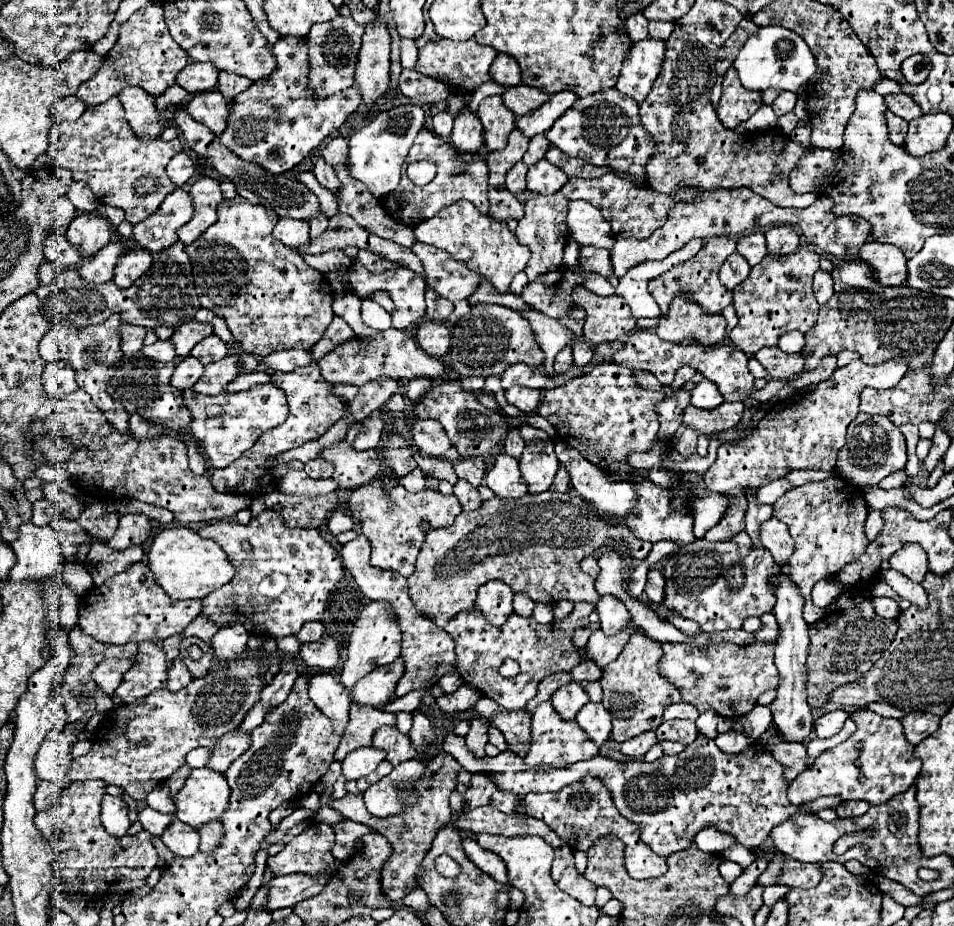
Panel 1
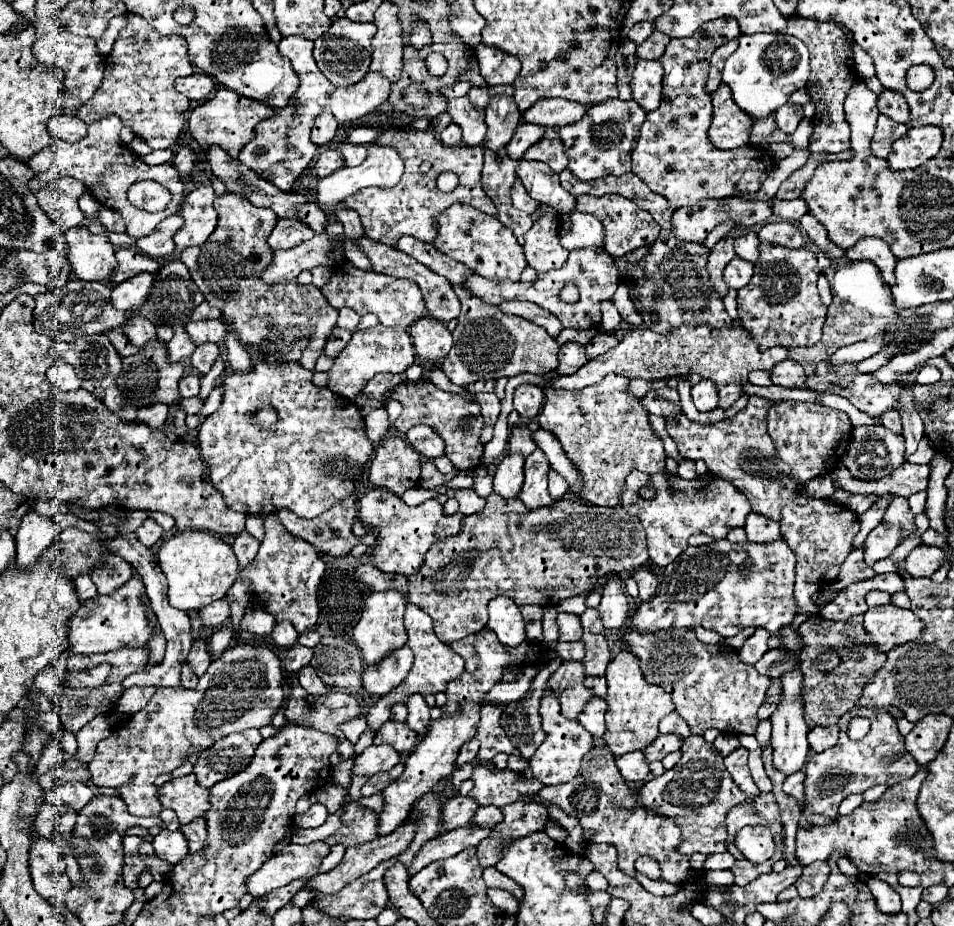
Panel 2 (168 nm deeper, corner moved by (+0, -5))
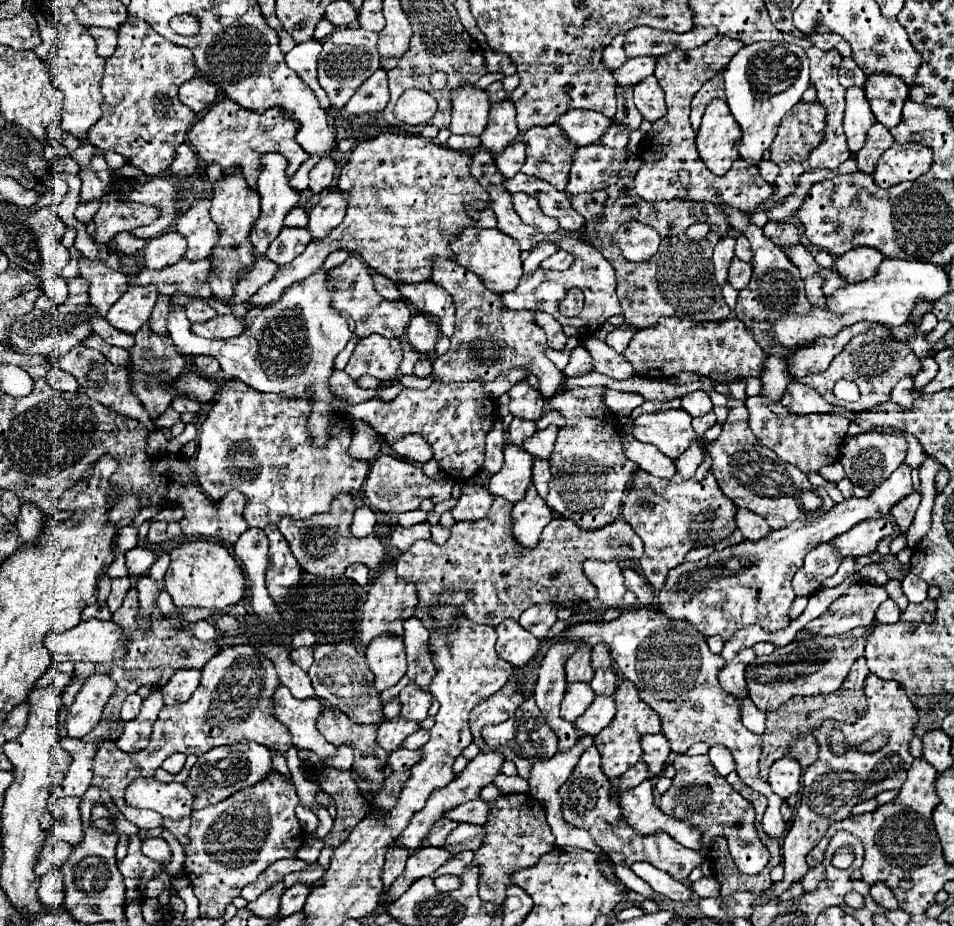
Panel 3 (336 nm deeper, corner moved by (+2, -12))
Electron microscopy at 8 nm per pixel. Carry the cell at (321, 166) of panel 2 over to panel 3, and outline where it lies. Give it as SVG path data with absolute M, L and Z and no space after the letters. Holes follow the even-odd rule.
M321 159L311 171L309 171L309 189L311 193L321 193L331 187L335 175L335 161L333 159Z

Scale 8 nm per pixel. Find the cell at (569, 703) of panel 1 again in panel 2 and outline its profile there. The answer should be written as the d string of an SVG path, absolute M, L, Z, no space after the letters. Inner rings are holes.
M573 684L569 686L565 692L559 694L559 702L561 702L561 714L569 720L575 720L583 706L591 700L593 692L589 688L585 688L583 684Z

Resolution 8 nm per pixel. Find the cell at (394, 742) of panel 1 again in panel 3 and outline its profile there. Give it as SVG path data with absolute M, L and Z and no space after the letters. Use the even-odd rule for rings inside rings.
M395 717L395 719L385 719L379 729L377 729L377 743L387 751L393 753L395 749L401 747L401 743L405 741L405 737L413 735L419 729L419 723L415 721L407 721L403 717Z

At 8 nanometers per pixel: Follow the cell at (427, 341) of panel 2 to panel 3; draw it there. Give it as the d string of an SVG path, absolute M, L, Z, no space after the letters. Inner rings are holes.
M415 315L407 327L407 339L421 355L435 355L435 343L439 339L439 325L427 315Z

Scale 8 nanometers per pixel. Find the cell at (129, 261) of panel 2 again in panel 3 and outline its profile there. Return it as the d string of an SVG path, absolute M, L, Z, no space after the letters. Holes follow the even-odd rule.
M181 259L177 265L165 269L141 269L139 275L129 275L131 285L155 285L161 295L187 295L209 299L211 287L207 283L211 271L211 259L189 261Z

